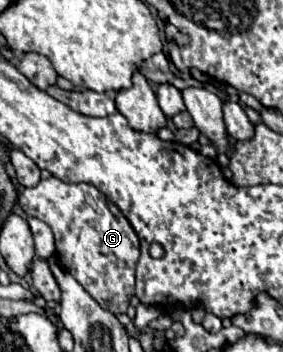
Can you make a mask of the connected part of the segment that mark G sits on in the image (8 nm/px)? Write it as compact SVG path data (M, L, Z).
M59 178L41 180L35 188L23 188L19 192L19 206L27 216L43 220L55 234L57 258L67 272L109 312L127 312L131 298L135 296L135 266L139 260L139 238L123 212L95 186L91 184L65 184Z

